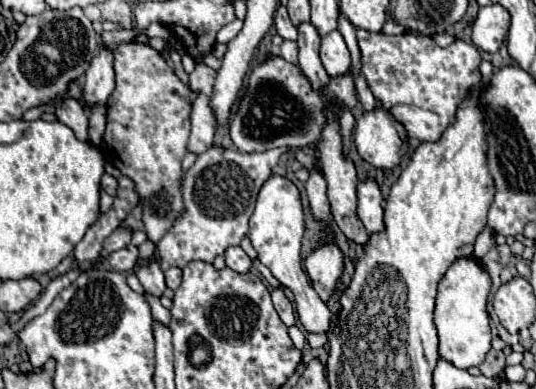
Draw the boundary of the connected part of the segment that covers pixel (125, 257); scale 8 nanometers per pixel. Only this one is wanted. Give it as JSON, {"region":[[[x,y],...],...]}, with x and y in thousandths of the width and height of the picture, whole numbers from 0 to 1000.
{"region":[[[241,625],[233,640],[211,645],[211,650],[200,661],[200,671],[203,671],[203,681],[207,681],[215,697],[241,702],[241,697],[248,697],[256,661],[259,661],[259,650],[256,650],[256,635]]]}

